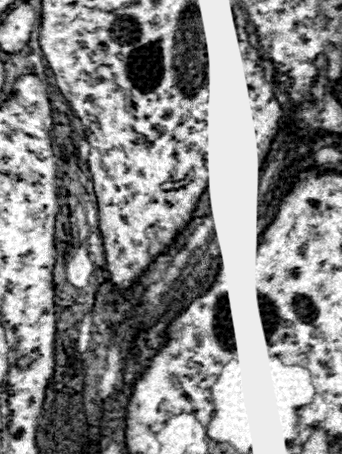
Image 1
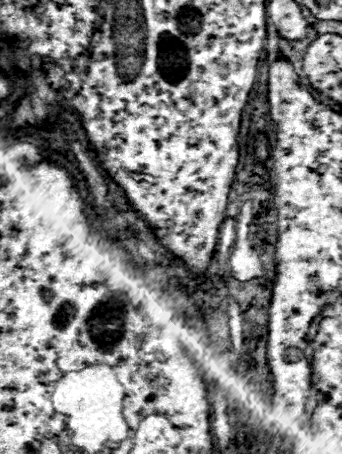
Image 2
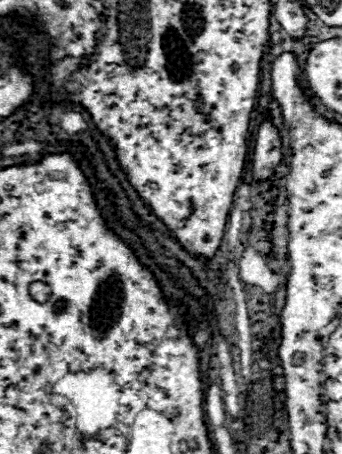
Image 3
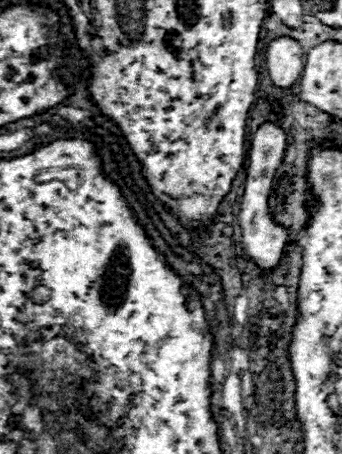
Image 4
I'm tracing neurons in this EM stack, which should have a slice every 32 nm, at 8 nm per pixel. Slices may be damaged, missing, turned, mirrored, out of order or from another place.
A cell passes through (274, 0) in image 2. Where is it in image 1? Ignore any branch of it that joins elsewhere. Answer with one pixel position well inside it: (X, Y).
(11, 36)

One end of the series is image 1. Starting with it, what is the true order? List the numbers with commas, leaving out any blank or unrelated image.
1, 2, 3, 4

